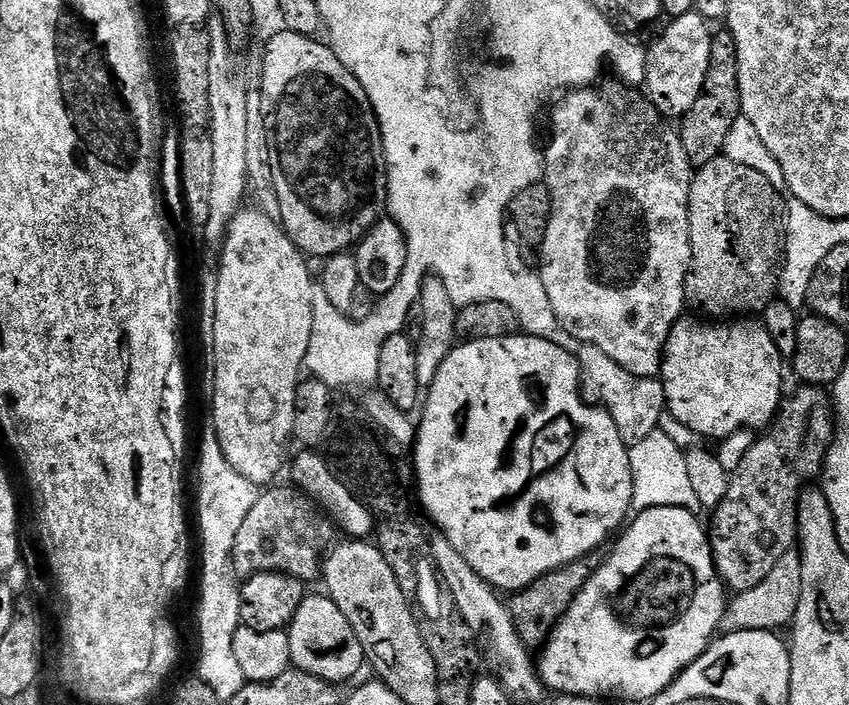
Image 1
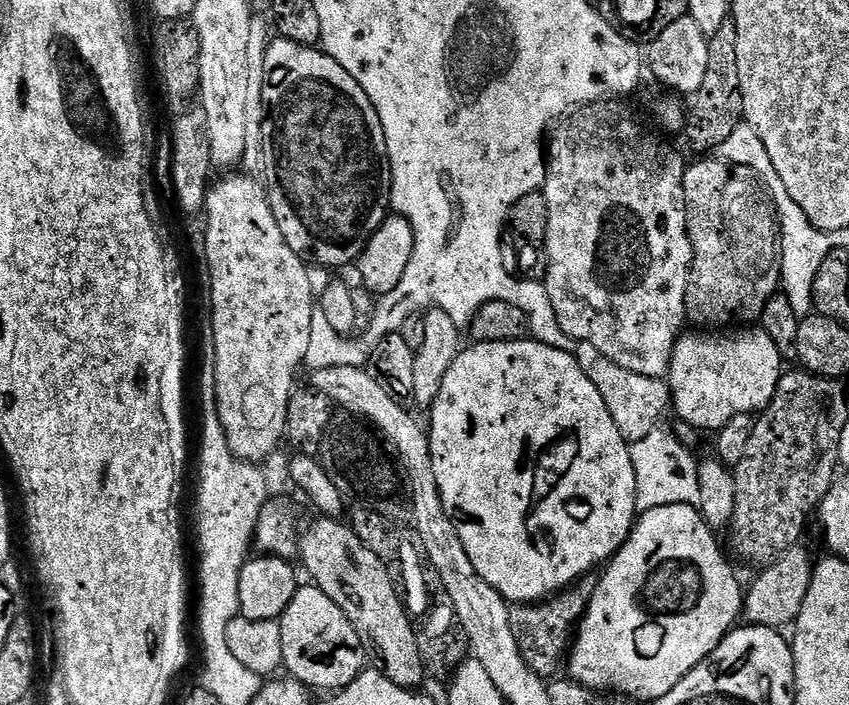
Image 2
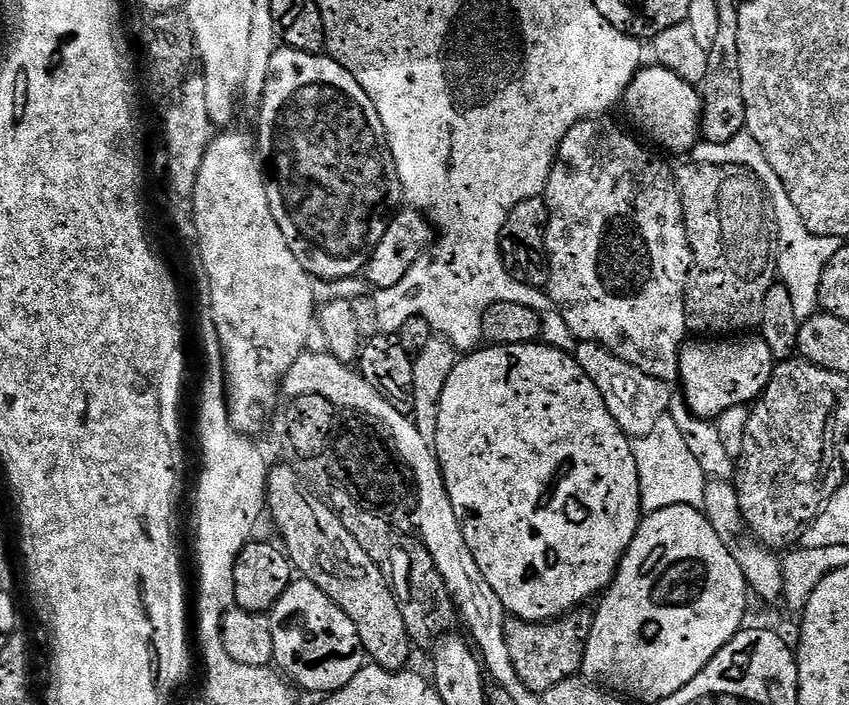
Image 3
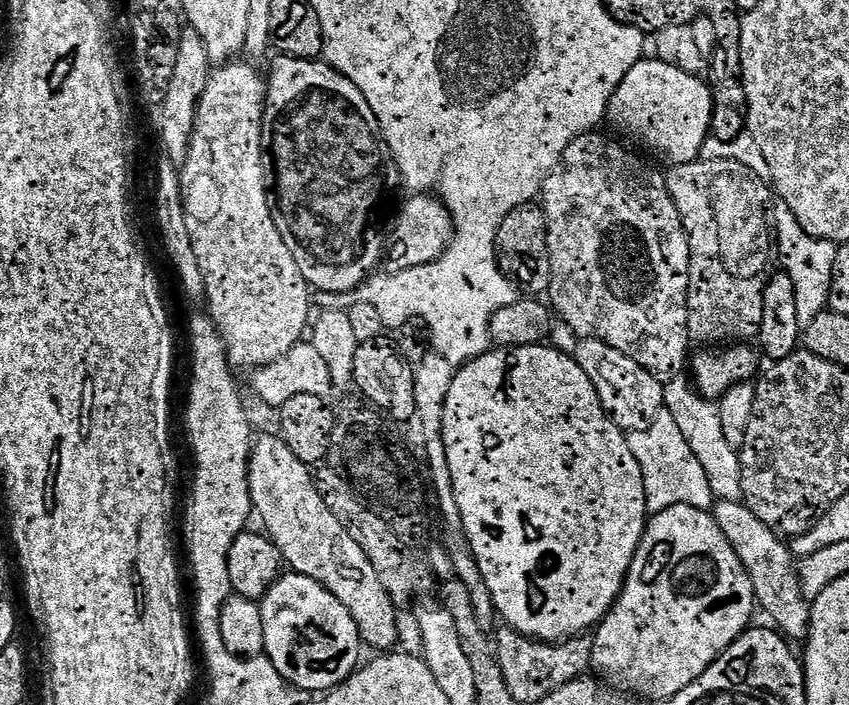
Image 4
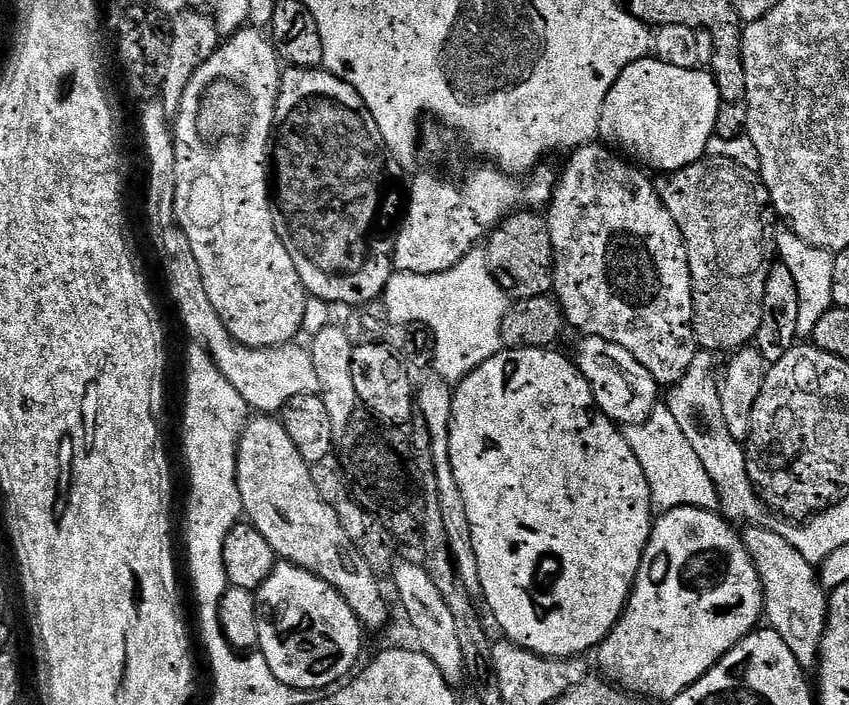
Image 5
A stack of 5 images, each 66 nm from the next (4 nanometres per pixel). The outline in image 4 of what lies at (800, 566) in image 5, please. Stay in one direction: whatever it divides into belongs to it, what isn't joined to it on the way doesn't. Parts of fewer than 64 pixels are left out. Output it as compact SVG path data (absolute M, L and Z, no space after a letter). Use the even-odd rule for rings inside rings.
M719 501L715 505L712 519L746 569L757 607L761 607L772 618L771 623L787 639L803 641L807 637L811 607L802 598L804 594L799 587L791 549L752 511L741 508L733 501Z

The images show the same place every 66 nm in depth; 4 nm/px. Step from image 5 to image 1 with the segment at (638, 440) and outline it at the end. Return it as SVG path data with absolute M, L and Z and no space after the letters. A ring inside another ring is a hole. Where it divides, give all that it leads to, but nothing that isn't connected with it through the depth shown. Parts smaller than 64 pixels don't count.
M653 434L642 438L628 448L628 465L632 471L632 508L686 508L697 507L694 491L686 470L685 453L668 436Z

